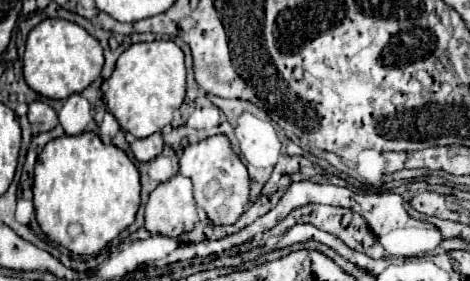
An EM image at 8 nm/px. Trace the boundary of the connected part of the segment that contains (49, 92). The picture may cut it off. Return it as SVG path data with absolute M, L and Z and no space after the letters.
M47 18L29 32L23 56L25 82L45 98L63 100L75 92L83 92L103 68L103 48L85 28L63 18Z

